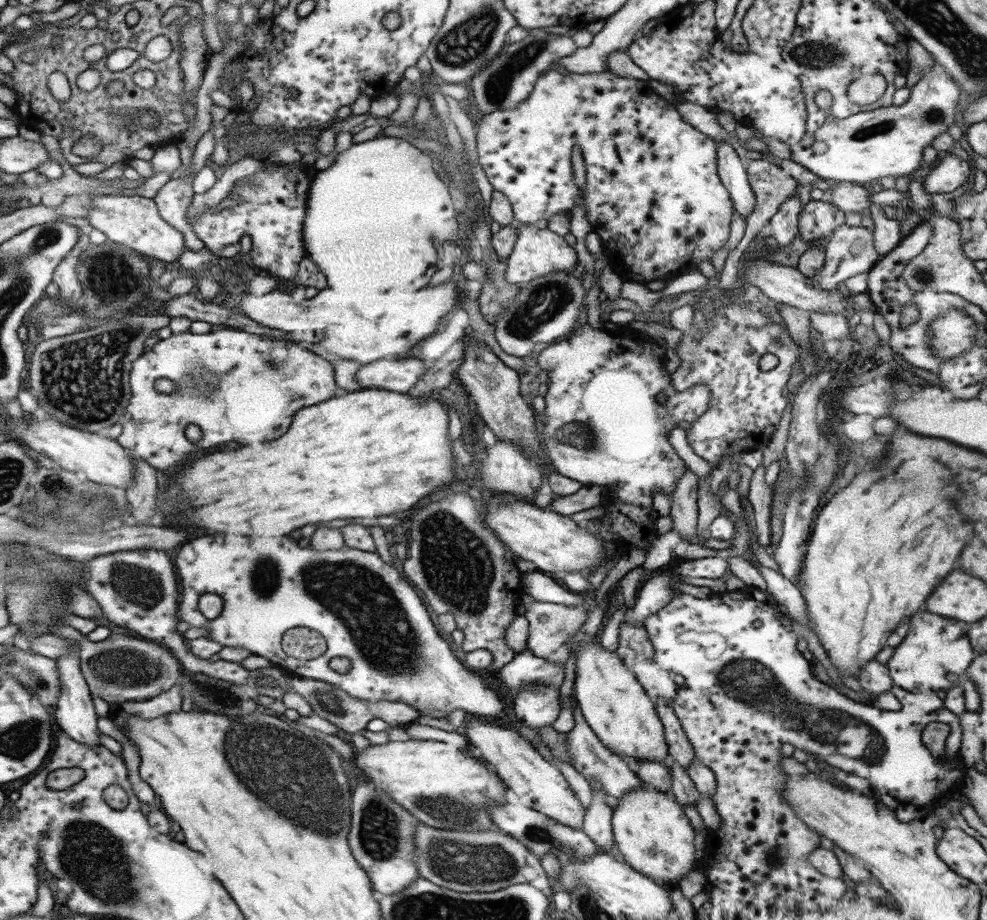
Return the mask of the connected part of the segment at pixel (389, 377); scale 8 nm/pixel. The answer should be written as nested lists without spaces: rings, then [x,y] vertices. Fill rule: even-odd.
[[[408,357],[405,360],[377,359],[376,361],[360,365],[355,371],[354,377],[356,383],[362,386],[361,389],[379,389],[405,394],[413,385],[418,383],[427,366],[428,363],[414,357]]]

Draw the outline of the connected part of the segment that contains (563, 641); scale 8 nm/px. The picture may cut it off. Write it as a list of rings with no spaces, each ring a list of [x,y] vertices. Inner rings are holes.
[[[527,594],[521,595],[520,604],[524,606],[524,617],[528,620],[526,648],[536,658],[563,665],[569,657],[570,636],[583,624],[587,607],[539,602]]]

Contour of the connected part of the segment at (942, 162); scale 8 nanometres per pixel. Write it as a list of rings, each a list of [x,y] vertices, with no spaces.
[[[950,152],[939,154],[923,180],[923,191],[927,194],[950,193],[964,184],[969,176],[967,161],[961,160]]]

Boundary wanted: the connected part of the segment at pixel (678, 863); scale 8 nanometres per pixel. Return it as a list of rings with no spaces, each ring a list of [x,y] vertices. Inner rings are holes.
[[[645,783],[643,788],[625,794],[612,808],[611,822],[614,846],[635,872],[673,887],[693,870],[693,829],[671,794],[657,792]]]

